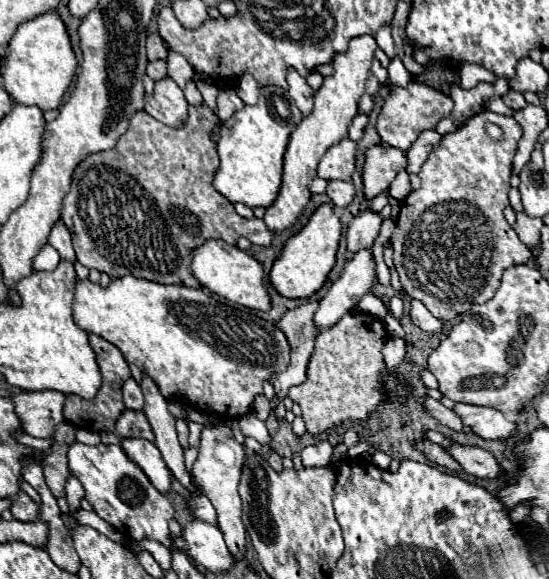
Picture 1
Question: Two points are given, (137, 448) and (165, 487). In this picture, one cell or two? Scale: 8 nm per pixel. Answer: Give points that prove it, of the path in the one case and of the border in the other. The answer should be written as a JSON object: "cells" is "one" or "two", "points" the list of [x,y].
{"cells":"one","points":[[147,464]]}

